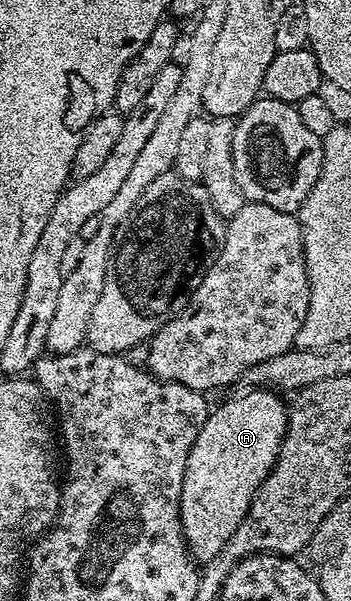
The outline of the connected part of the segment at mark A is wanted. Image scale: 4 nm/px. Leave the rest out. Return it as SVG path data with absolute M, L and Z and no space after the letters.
M248 391L203 416L196 438L192 440L192 448L188 451L180 494L180 534L189 556L197 564L210 564L224 554L235 531L242 525L256 491L276 464L287 428L288 407L272 391Z

